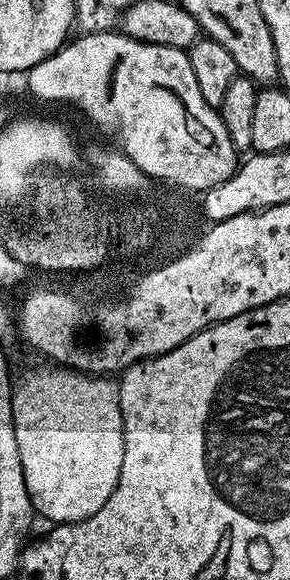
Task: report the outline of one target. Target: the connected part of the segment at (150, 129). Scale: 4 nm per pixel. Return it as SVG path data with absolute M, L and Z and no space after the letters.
M109 30L107 32L89 32L87 34L80 34L77 35L77 40L74 41L73 39L71 42L65 43L64 47L60 49L59 52L56 52L50 58L46 58L42 62L38 62L38 66L34 66L33 68L28 69L28 92L31 95L36 95L40 100L53 100L56 104L73 104L76 108L81 108L82 111L85 112L86 115L89 116L90 119L93 120L94 123L97 124L98 127L101 128L104 132L112 132L116 128L116 136L120 139L119 147L122 149L123 153L127 155L130 159L133 160L134 165L140 168L141 171L145 173L147 179L149 181L154 182L154 180L161 180L161 185L164 186L171 186L173 189L176 190L184 190L180 188L189 188L192 192L197 192L197 194L203 194L208 191L209 188L213 188L214 186L218 186L222 182L226 182L226 178L230 178L236 173L236 169L238 167L238 159L236 160L236 156L238 156L238 149L230 142L230 134L226 134L226 126L222 122L222 118L220 117L219 111L217 109L212 108L210 106L210 102L206 102L206 98L202 98L202 93L198 90L198 82L194 78L194 70L190 70L190 62L188 61L188 53L183 48L171 48L170 46L158 46L157 44L139 44L137 40L134 38L130 38L129 36L124 35L123 32L119 30Z

